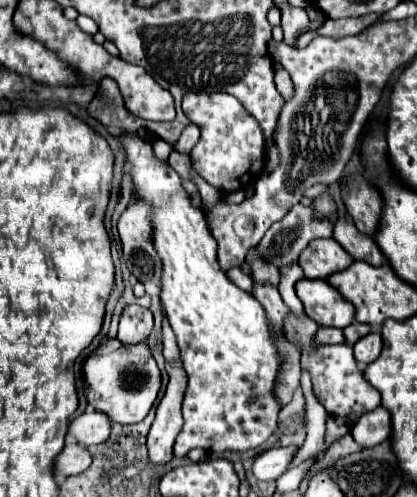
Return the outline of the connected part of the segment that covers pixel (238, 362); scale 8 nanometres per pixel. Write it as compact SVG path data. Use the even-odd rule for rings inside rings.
M136 134L122 138L128 160L132 162L132 180L136 196L154 204L154 246L162 258L162 304L168 314L170 326L176 334L180 348L180 360L188 374L188 390L182 404L184 428L176 438L174 456L186 456L192 448L204 448L206 452L244 452L264 444L278 426L278 414L282 406L274 398L274 386L278 384L282 356L272 336L272 324L262 304L246 290L238 288L226 272L220 270L216 258L216 240L206 226L206 218L200 208L194 208L186 190L180 184L180 176L166 162L156 160L152 146Z

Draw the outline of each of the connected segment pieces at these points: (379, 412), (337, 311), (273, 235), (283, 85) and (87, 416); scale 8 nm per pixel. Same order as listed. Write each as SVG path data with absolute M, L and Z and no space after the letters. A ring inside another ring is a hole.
M382 406L374 408L374 412L368 412L362 420L358 420L358 424L354 424L352 436L364 448L380 444L390 436L390 412Z
M302 278L296 284L296 294L304 304L306 316L318 326L346 328L354 320L354 306L348 304L326 280Z
M296 204L290 212L272 224L258 244L264 260L278 268L298 262L300 252L314 238L332 238L332 224L326 218L316 218L312 206Z
M286 70L276 72L276 86L284 98L288 98L292 94L292 80L290 80L290 74Z
M90 410L68 424L68 434L72 434L84 448L92 444L102 444L110 436L110 420L106 414Z

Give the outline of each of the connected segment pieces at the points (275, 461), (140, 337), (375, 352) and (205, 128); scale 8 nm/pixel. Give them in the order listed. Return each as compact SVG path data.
M278 446L262 452L254 460L254 468L252 468L254 476L258 480L276 480L290 468L296 450L298 446Z
M132 304L122 312L118 340L122 344L126 344L126 346L134 346L134 344L146 342L146 338L152 332L152 326L154 326L152 312L148 308Z
M372 332L364 338L360 338L354 346L354 358L360 362L360 366L368 366L370 362L374 362L378 356L380 356L380 350L382 350L382 336Z
M188 92L182 100L184 114L200 126L200 140L192 148L190 158L198 174L218 192L246 190L256 184L266 160L264 136L258 122L242 108L242 104L226 92Z

